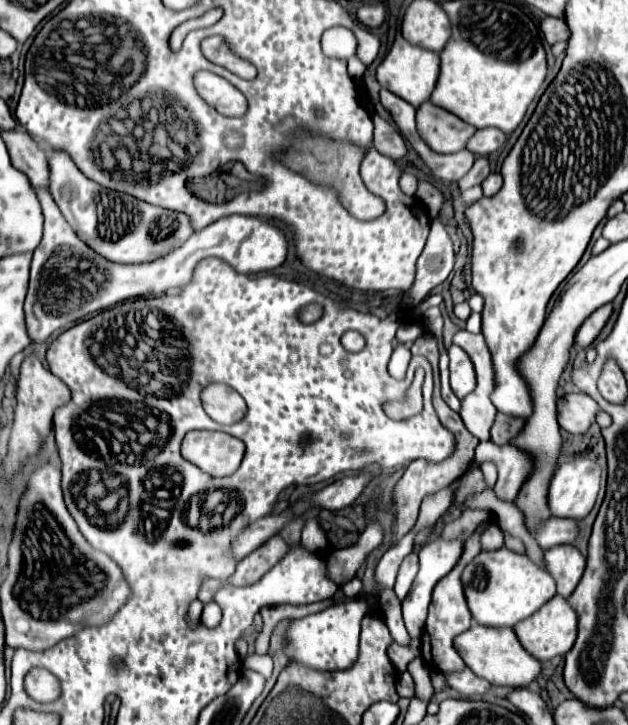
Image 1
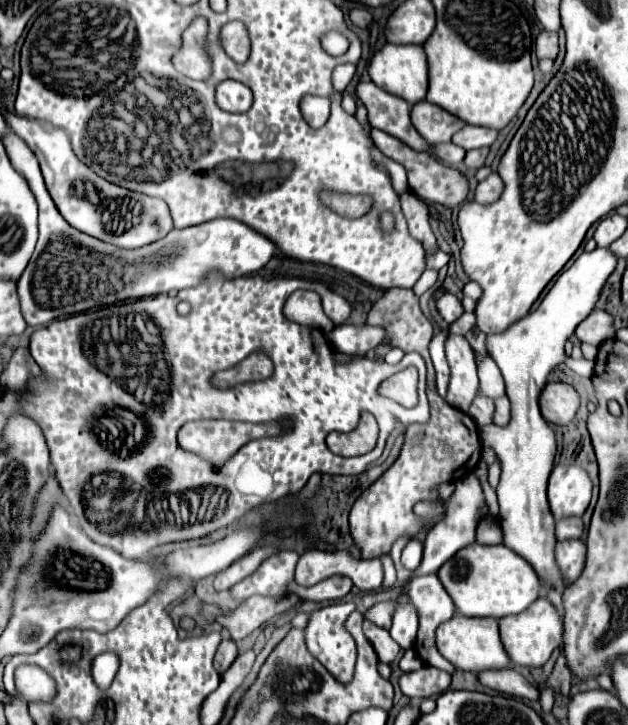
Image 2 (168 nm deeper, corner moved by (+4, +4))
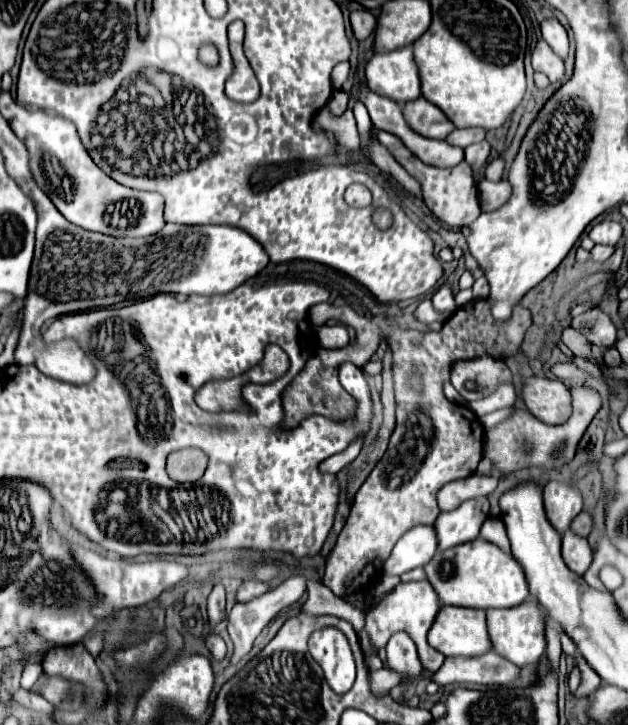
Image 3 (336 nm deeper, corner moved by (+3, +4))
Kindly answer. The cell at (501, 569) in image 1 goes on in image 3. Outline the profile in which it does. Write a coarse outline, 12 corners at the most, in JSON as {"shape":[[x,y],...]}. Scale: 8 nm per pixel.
{"shape":[[482,538],[436,552],[442,604],[486,610],[528,598],[514,556]]}

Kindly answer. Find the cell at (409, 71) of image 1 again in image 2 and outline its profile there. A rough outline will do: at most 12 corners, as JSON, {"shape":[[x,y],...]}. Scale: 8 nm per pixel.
{"shape":[[389,42],[369,76],[409,104],[425,100],[423,46]]}

